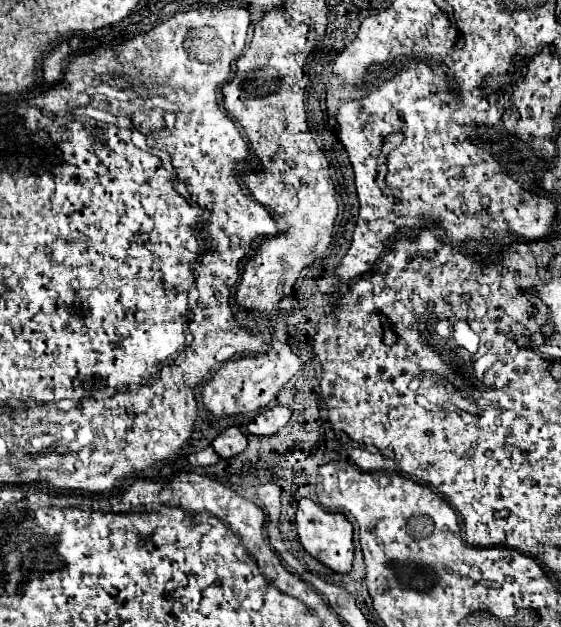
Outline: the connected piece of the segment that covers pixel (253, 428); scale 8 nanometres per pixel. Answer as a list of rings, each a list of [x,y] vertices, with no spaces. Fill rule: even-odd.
[[[286,406],[268,408],[248,424],[248,432],[256,436],[270,436],[282,430],[288,424],[288,420],[290,420],[290,410]]]

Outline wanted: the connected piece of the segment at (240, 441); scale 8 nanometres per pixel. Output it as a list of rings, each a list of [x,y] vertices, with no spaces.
[[[228,428],[226,432],[222,432],[214,442],[212,442],[214,450],[222,456],[222,458],[232,458],[236,454],[240,454],[242,450],[246,450],[248,440],[246,436],[238,430],[238,428]]]

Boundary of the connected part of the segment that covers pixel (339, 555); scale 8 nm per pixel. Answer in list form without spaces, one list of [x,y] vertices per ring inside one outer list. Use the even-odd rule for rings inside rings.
[[[302,498],[296,510],[296,530],[304,550],[312,558],[316,558],[318,562],[322,562],[324,566],[338,574],[348,574],[352,570],[352,524],[346,520],[344,514],[326,512],[312,500]]]

